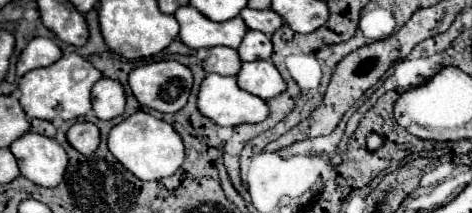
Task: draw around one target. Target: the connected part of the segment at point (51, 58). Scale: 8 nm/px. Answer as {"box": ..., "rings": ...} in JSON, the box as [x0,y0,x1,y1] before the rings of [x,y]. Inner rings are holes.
{"box":[17,37,61,77],"rings":[[[35,37],[19,55],[17,77],[23,77],[25,73],[39,67],[49,67],[57,59],[61,59],[61,49],[57,47],[57,43],[49,37]]]}

